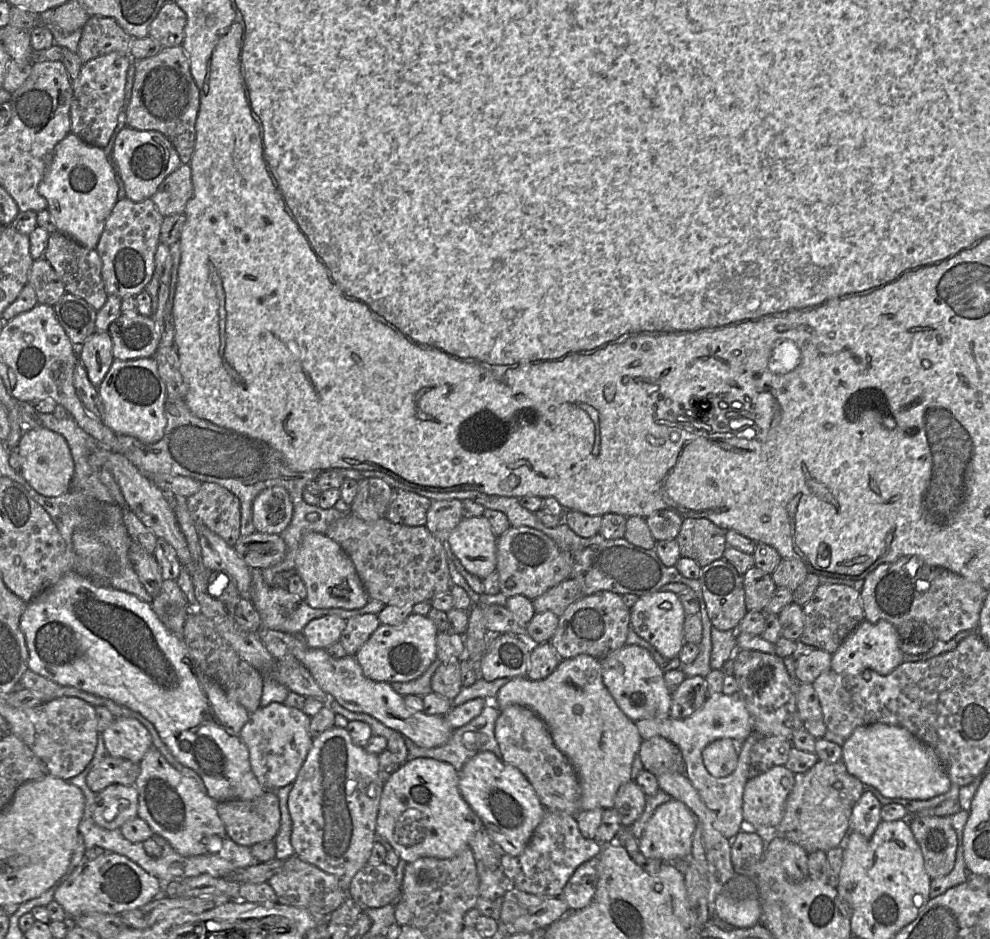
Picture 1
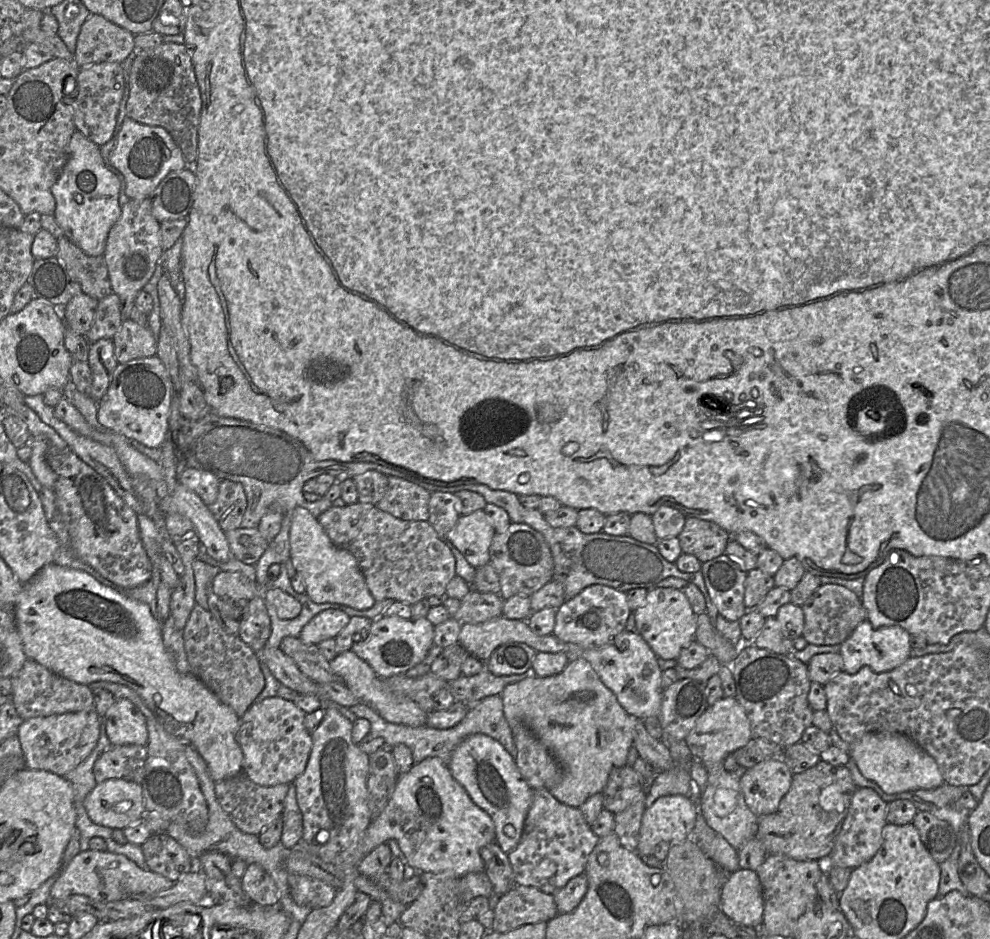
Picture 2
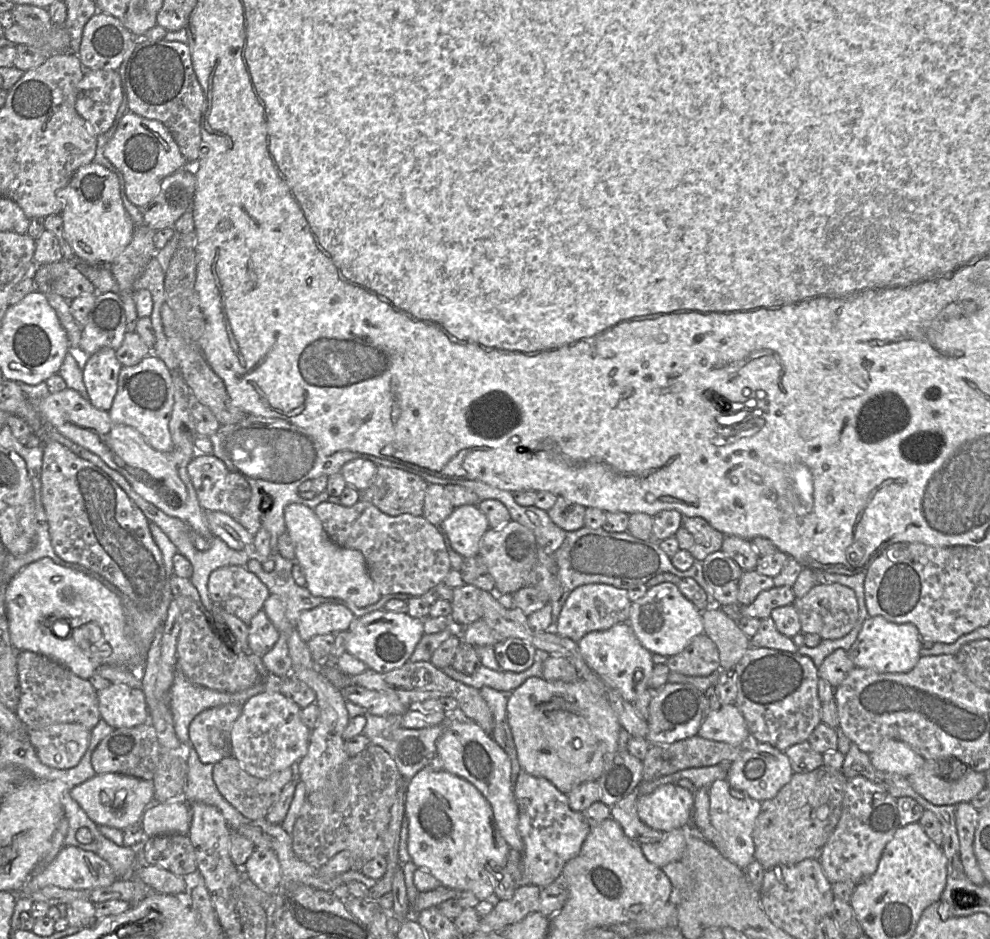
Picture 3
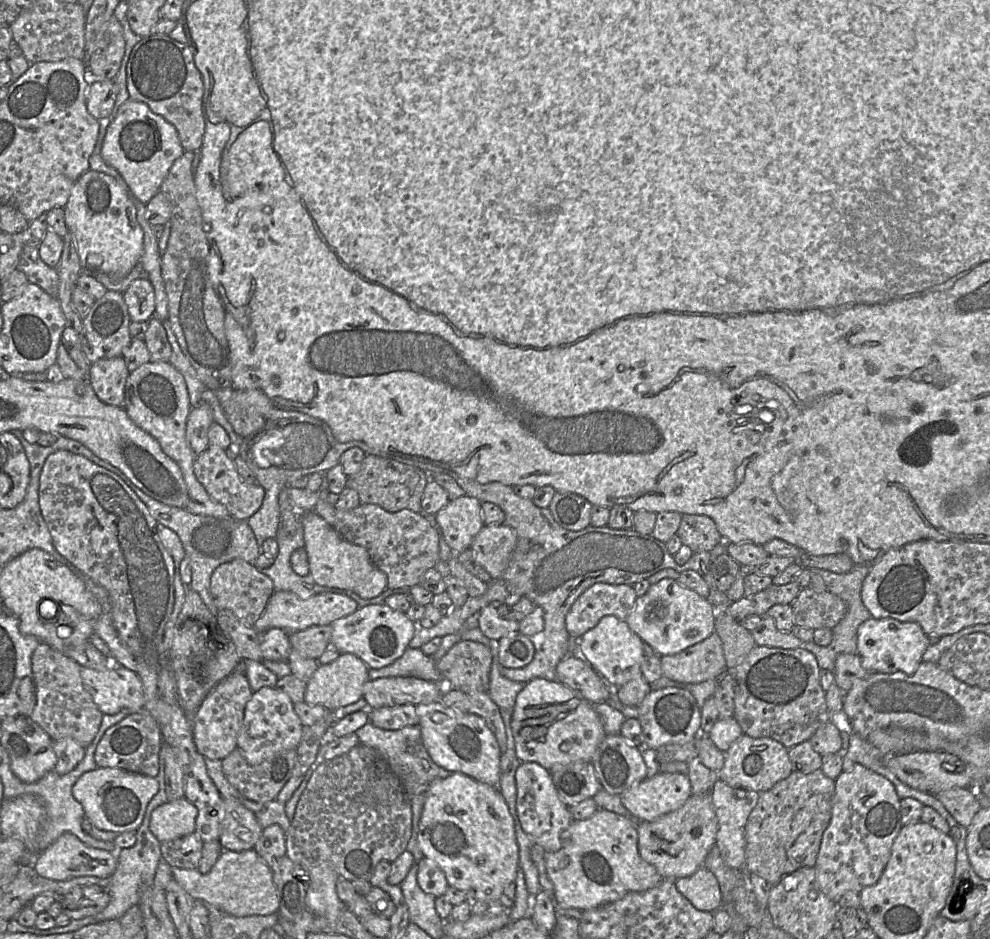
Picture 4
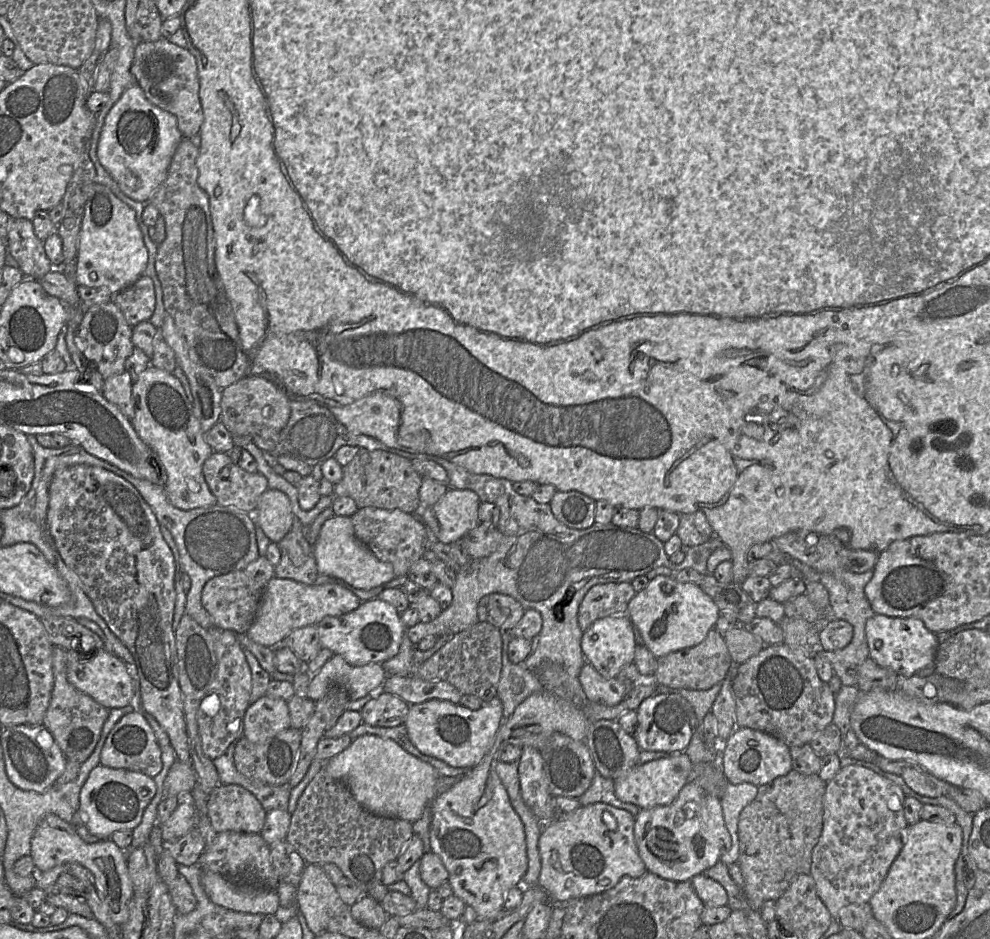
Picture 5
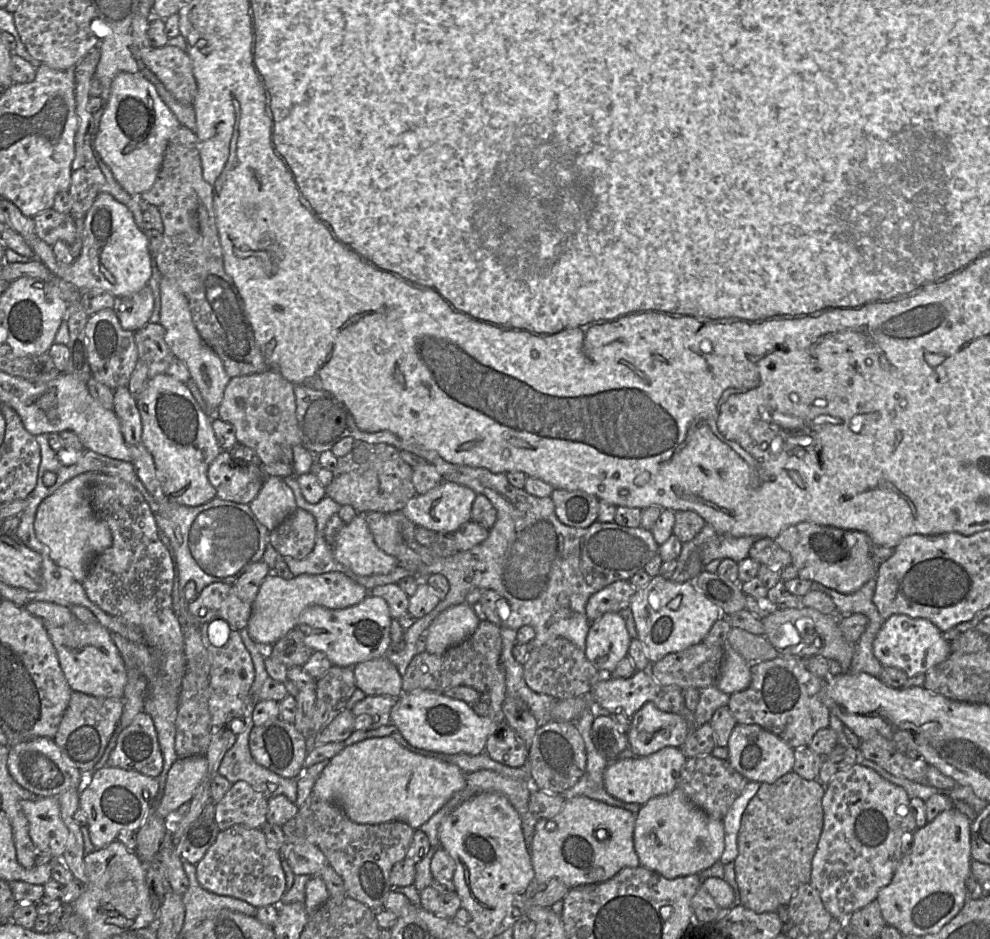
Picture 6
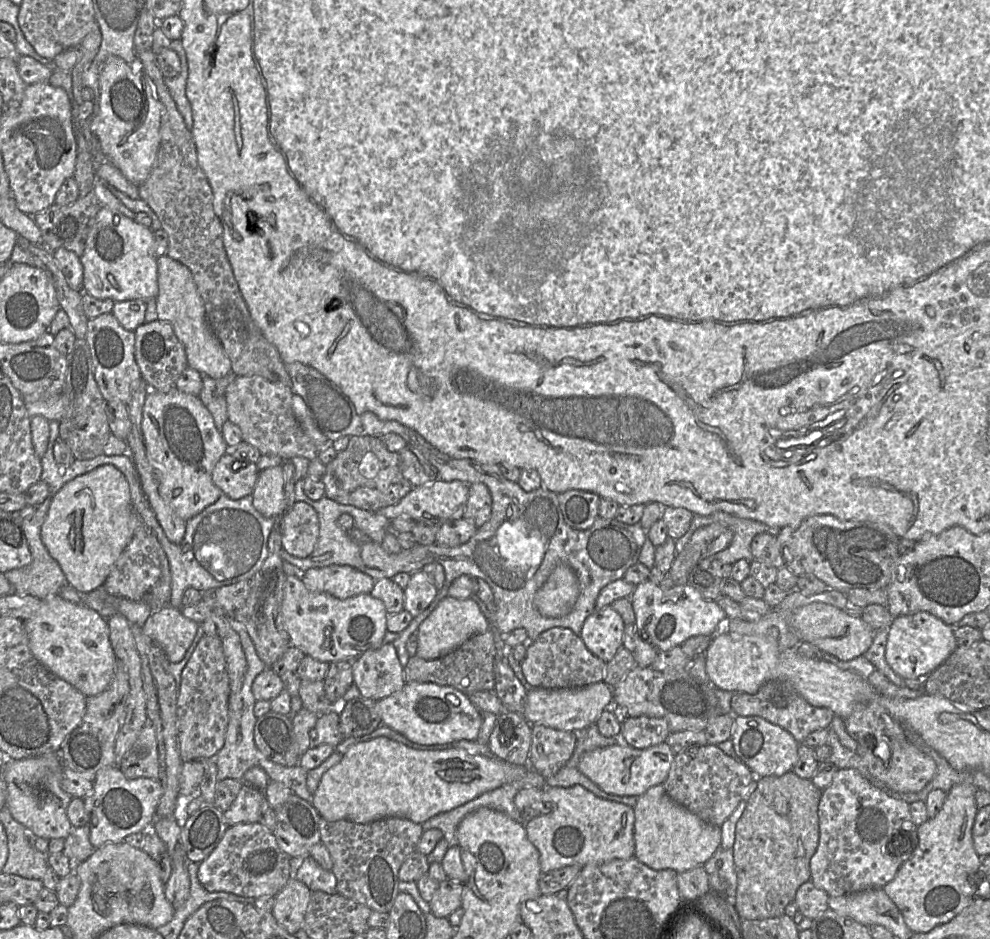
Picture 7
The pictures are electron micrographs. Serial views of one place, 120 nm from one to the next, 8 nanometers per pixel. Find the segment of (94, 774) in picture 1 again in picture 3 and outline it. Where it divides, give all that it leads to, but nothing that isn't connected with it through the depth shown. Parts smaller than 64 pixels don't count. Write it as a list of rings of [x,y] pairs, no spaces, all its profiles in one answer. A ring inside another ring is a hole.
[[[148,721],[130,728],[119,728],[107,735],[92,754],[92,766],[96,774],[120,773],[152,781],[159,762],[160,747],[157,733]]]

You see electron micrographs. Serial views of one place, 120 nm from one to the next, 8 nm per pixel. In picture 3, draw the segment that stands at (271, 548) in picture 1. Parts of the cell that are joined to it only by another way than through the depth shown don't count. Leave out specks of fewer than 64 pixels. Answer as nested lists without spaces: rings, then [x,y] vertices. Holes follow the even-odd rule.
[[[207,511],[206,518],[215,537],[222,539],[230,548],[246,551],[250,558],[257,558],[254,552],[254,536],[238,519],[220,511]]]

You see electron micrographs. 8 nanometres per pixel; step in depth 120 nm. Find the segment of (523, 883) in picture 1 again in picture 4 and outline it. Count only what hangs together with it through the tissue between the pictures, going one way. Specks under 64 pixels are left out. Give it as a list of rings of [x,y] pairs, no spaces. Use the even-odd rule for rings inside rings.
[[[521,762],[515,774],[517,798],[516,808],[521,825],[534,845],[541,846],[545,852],[555,852],[562,847],[561,833],[573,821],[573,817],[566,805],[559,797],[549,770],[536,762]]]

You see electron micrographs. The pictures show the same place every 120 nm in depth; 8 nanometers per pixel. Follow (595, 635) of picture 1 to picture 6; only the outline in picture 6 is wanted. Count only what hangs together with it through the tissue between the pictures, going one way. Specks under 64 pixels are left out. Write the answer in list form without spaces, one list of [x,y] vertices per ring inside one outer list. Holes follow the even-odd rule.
[[[630,581],[613,582],[593,594],[586,604],[586,615],[591,622],[599,619],[606,612],[619,612],[630,606],[631,598],[639,588],[635,588]]]

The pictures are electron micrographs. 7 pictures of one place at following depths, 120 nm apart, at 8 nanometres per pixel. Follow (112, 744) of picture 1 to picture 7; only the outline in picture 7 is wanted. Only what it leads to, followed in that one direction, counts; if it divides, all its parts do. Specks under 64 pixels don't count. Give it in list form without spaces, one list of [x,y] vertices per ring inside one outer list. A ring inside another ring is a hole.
[[[51,595],[43,598],[41,607],[35,615],[23,622],[31,653],[51,672],[71,684],[86,697],[98,695],[107,689],[114,677],[117,658],[111,645],[107,619],[97,611],[69,602],[60,595]]]

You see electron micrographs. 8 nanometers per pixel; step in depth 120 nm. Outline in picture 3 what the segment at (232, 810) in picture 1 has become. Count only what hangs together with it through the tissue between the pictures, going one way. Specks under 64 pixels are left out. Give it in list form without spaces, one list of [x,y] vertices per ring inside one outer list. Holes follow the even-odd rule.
[[[232,755],[214,765],[213,779],[223,796],[238,812],[250,820],[264,819],[276,804],[283,789],[296,778],[295,767],[275,772],[266,778],[257,778],[248,774]]]

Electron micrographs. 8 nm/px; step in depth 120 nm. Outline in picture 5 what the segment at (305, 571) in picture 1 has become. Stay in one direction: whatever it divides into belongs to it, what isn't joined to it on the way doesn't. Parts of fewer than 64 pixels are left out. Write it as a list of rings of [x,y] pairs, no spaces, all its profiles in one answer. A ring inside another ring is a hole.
[[[333,516],[326,520],[312,547],[320,574],[338,578],[356,589],[369,590],[393,580],[392,564],[379,560],[356,536],[349,516]]]

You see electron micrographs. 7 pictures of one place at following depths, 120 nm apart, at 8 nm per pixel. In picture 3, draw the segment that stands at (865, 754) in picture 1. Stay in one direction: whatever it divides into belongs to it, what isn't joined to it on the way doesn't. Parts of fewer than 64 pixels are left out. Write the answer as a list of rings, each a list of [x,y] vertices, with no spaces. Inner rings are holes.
[[[889,739],[869,754],[872,765],[880,771],[908,777],[920,769],[926,760],[902,741]]]

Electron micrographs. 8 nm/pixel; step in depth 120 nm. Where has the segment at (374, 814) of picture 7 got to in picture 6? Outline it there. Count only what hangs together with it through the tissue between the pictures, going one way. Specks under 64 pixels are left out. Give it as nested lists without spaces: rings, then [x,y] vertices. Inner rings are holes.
[[[373,737],[344,747],[331,758],[312,793],[337,803],[355,823],[400,821],[416,830],[466,787],[466,776],[457,765],[413,753],[392,737]]]

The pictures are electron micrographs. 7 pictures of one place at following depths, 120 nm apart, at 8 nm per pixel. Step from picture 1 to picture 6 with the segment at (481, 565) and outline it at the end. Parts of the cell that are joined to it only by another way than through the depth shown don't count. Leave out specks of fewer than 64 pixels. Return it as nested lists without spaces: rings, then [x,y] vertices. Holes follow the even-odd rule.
[[[442,481],[425,494],[416,494],[402,510],[402,513],[416,526],[425,527],[437,534],[453,534],[471,521],[472,504],[477,493],[472,489],[452,482]]]

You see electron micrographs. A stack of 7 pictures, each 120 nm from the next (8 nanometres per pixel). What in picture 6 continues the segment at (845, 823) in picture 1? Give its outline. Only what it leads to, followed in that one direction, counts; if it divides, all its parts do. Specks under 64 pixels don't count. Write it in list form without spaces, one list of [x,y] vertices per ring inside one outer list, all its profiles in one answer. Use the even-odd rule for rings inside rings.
[[[794,771],[773,783],[760,784],[742,815],[738,833],[738,856],[734,866],[741,905],[756,913],[776,912],[779,906],[788,905],[800,885],[810,883],[812,861],[824,824],[822,800],[825,786],[818,778],[807,780]]]

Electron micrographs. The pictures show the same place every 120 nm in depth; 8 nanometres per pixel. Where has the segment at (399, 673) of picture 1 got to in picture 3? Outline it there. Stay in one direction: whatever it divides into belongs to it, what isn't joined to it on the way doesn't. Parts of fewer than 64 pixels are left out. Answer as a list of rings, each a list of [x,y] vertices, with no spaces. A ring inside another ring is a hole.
[[[384,608],[368,613],[360,618],[354,618],[347,631],[347,652],[365,663],[368,669],[380,673],[397,669],[407,663],[416,645],[425,634],[423,619],[413,618],[408,613],[387,611]]]

